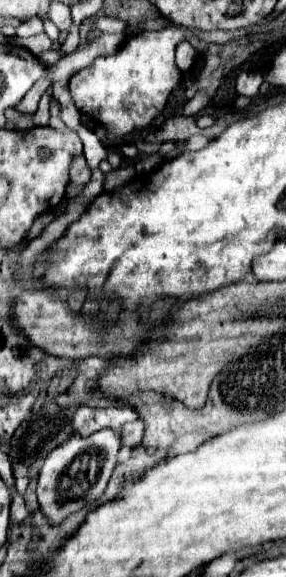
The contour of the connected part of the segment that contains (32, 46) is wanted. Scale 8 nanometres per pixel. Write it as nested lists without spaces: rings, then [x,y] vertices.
[[[39,33],[39,35],[27,37],[27,39],[19,39],[19,37],[17,37],[17,43],[19,43],[21,47],[29,49],[29,51],[35,53],[35,55],[41,55],[41,53],[53,49],[53,41],[51,41],[45,33]]]

